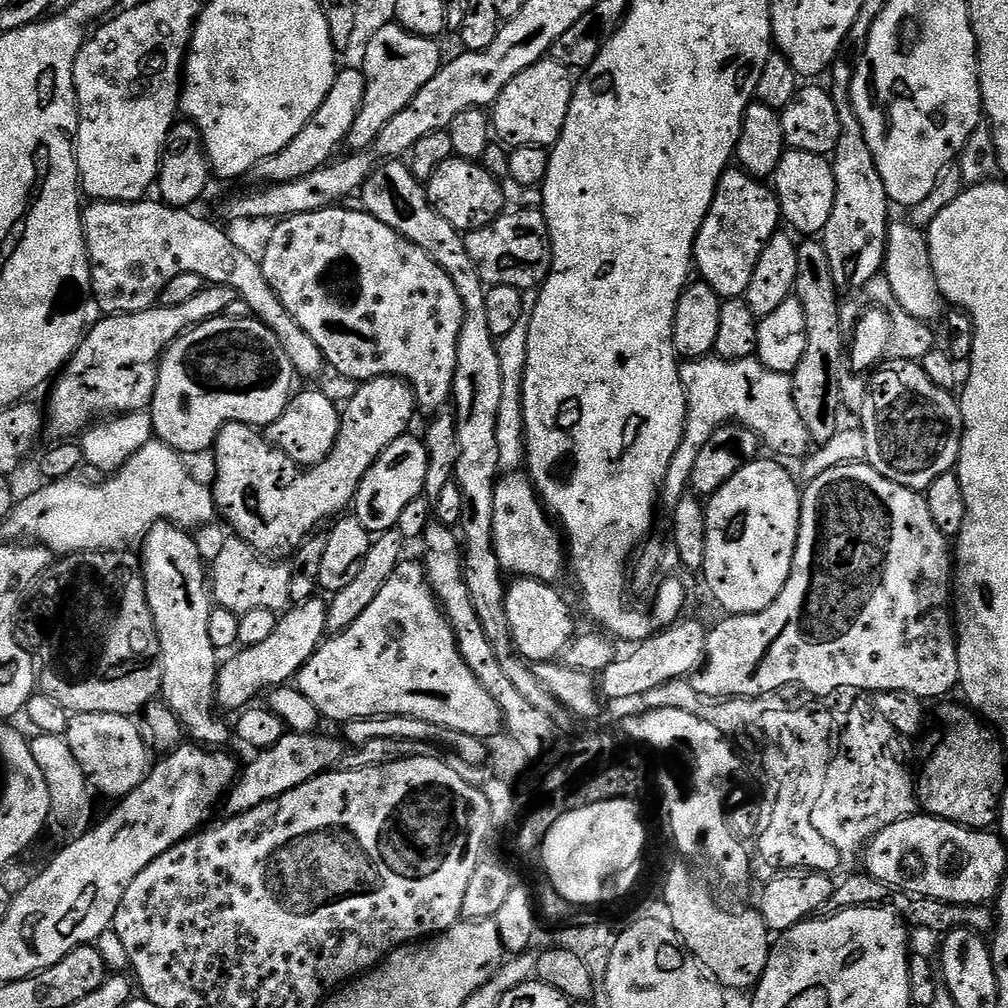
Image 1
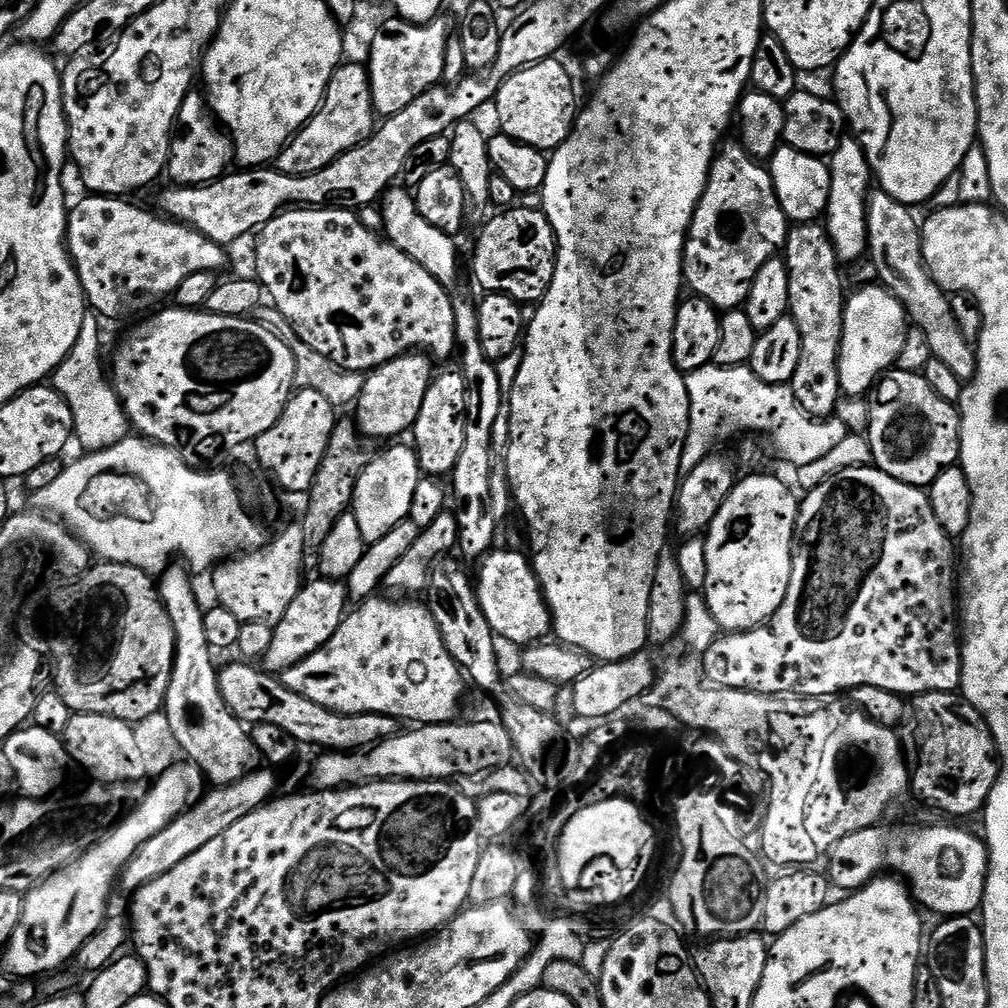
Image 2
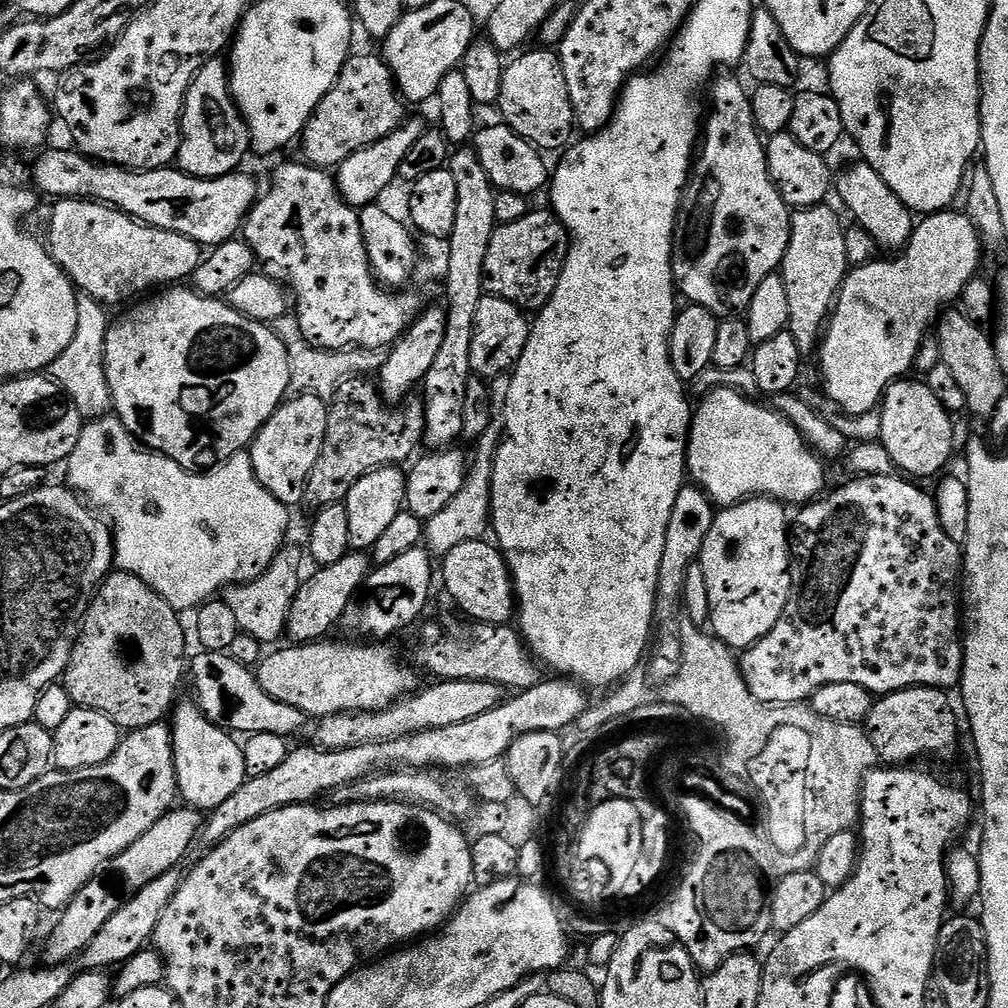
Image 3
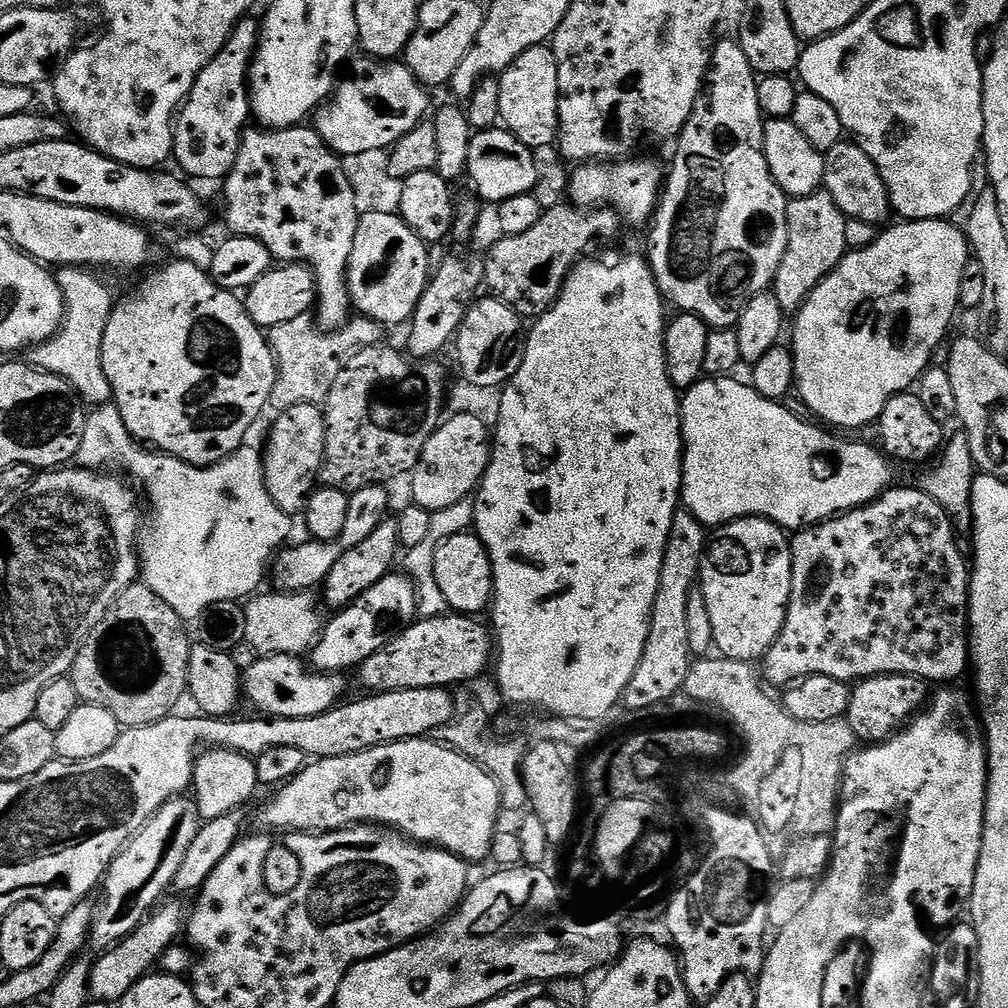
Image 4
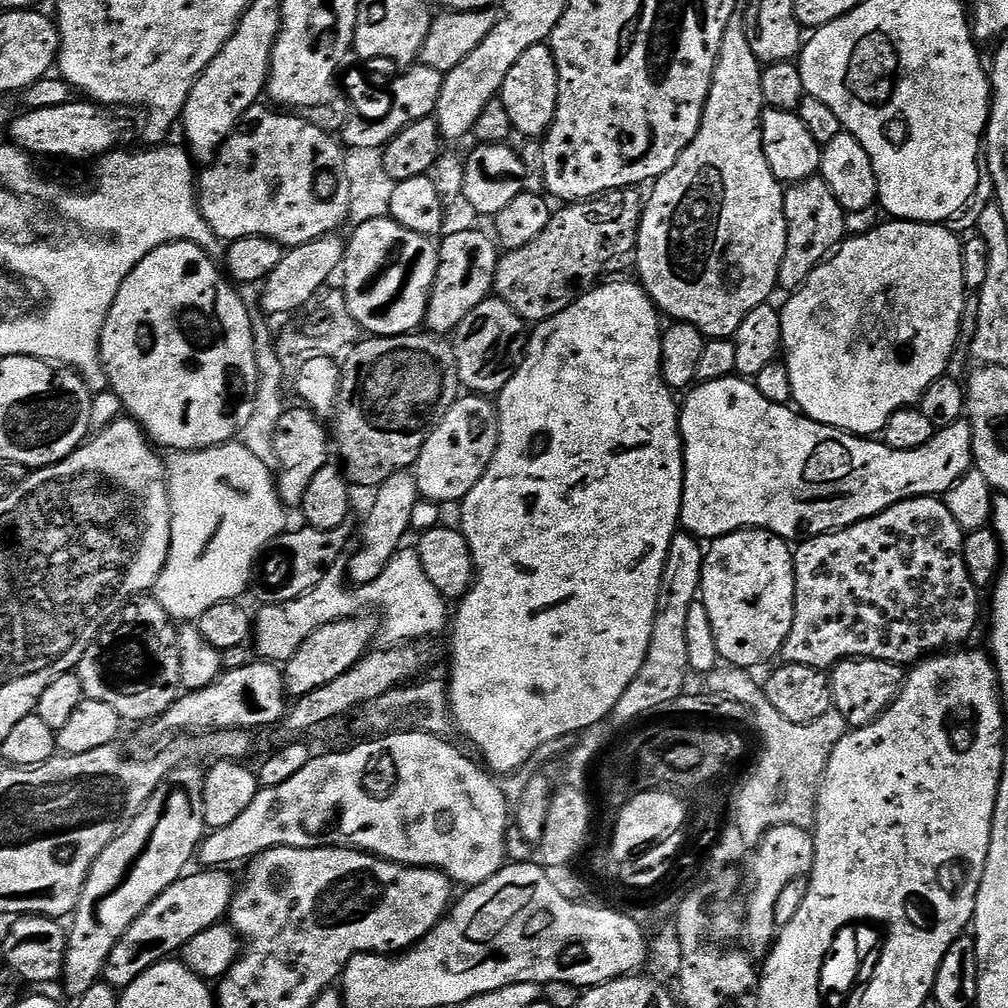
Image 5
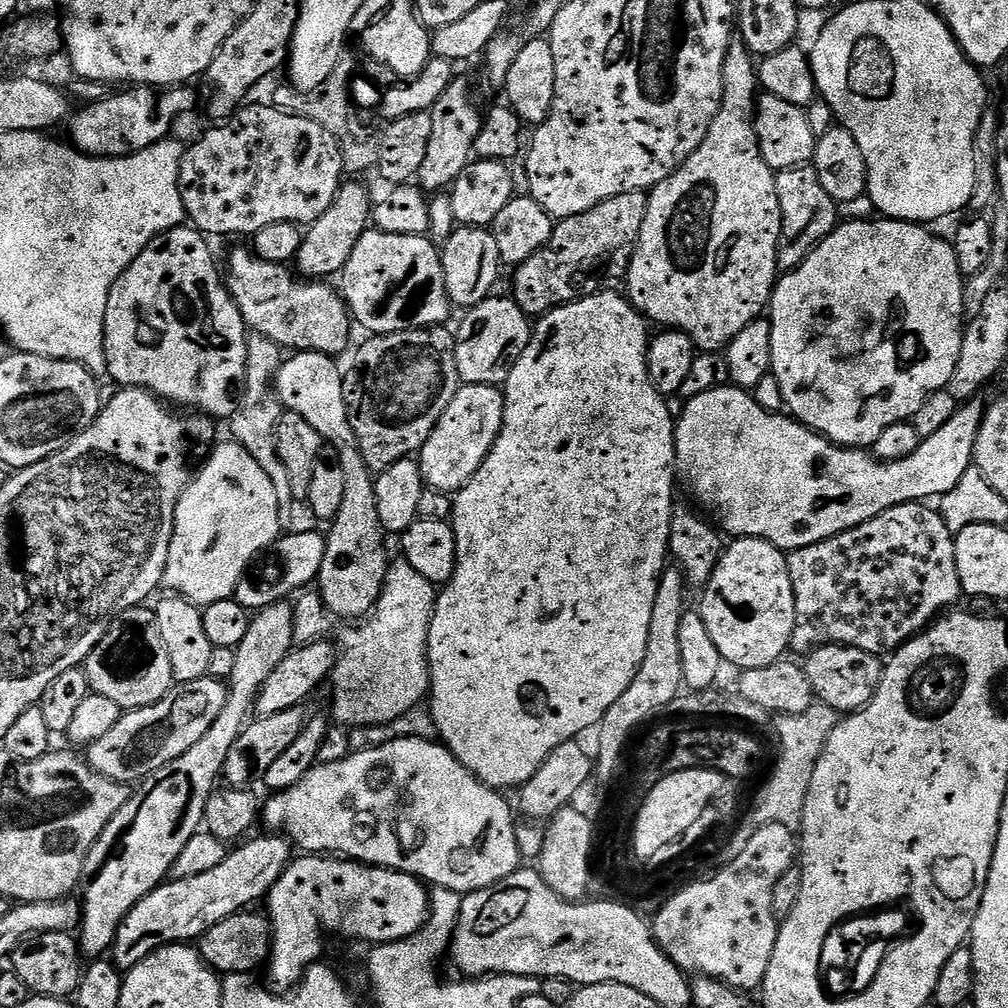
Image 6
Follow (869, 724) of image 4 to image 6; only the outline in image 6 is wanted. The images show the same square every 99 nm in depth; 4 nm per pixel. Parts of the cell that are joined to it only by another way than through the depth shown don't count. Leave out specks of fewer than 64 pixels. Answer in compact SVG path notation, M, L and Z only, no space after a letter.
M824 644L807 653L802 660L804 673L806 678L810 678L816 700L839 714L861 712L872 701L884 677L884 666L885 661L881 657L841 644Z

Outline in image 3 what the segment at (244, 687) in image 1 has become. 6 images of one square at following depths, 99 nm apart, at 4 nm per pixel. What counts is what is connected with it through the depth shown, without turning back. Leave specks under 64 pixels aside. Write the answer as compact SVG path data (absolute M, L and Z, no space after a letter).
M350 550L342 558L338 558L338 562L325 564L315 570L317 572L309 580L307 578L301 583L296 600L288 611L286 632L288 636L293 636L296 644L323 641L327 637L324 635L339 620L341 623L345 619L346 613L353 607L358 593L363 589L364 581L368 578L370 560L363 551Z

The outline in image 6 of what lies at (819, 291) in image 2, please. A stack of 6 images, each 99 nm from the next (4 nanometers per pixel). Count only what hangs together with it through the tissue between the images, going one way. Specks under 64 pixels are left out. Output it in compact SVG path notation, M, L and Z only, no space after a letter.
M787 168L776 173L778 206L782 210L780 245L776 255L776 266L781 273L791 272L809 256L822 241L835 230L838 223L838 205L830 194L826 194L815 168Z

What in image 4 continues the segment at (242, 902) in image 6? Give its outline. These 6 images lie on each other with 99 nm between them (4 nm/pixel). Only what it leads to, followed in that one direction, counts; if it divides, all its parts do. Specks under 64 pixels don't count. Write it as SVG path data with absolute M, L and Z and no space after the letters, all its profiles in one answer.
M167 904L153 911L143 924L134 929L131 936L95 957L88 983L92 1000L120 1001L142 977L149 975L159 965L165 950L181 939L186 928L186 908L180 904Z

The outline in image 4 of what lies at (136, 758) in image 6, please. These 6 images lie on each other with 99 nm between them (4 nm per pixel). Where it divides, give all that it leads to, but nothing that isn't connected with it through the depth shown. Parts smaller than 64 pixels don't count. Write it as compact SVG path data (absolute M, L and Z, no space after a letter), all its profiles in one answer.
M261 655L254 662L254 666L243 669L242 672L242 696L245 701L253 704L257 713L271 718L306 718L307 716L317 716L323 712L328 712L335 708L337 704L345 699L344 679L340 674L329 674L317 672L307 663L302 662L299 655Z

